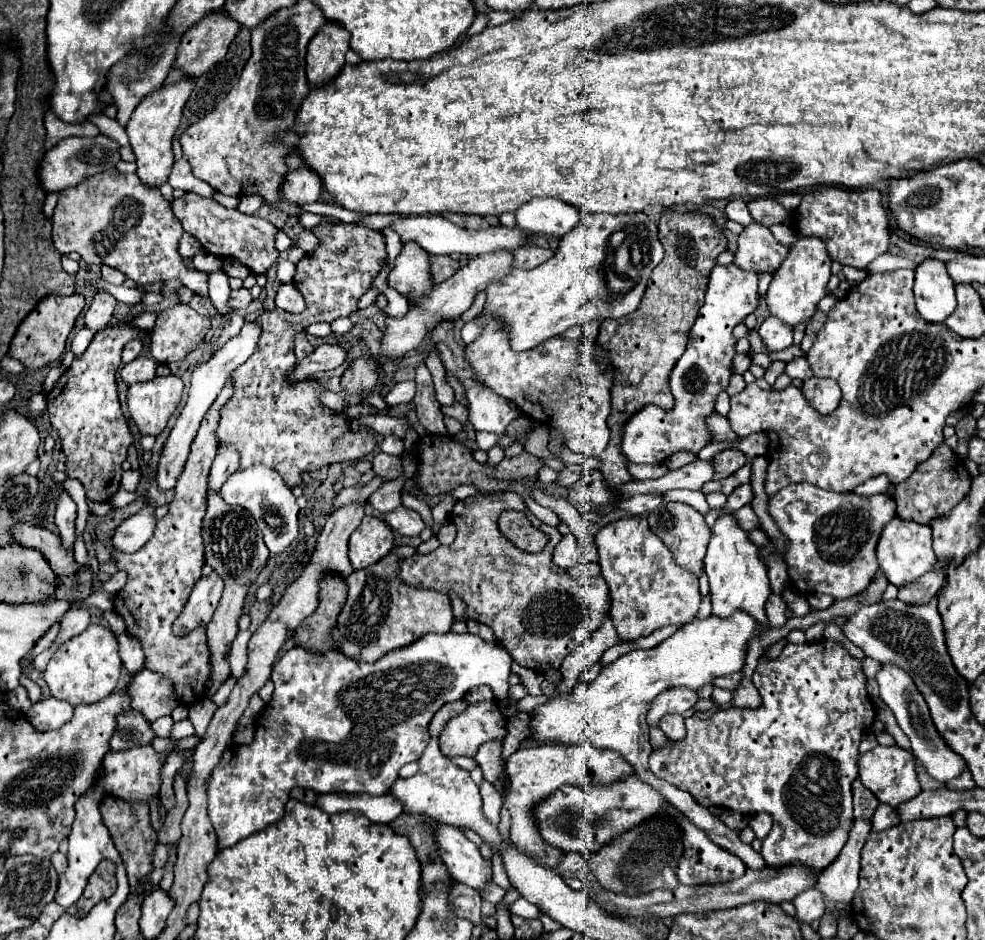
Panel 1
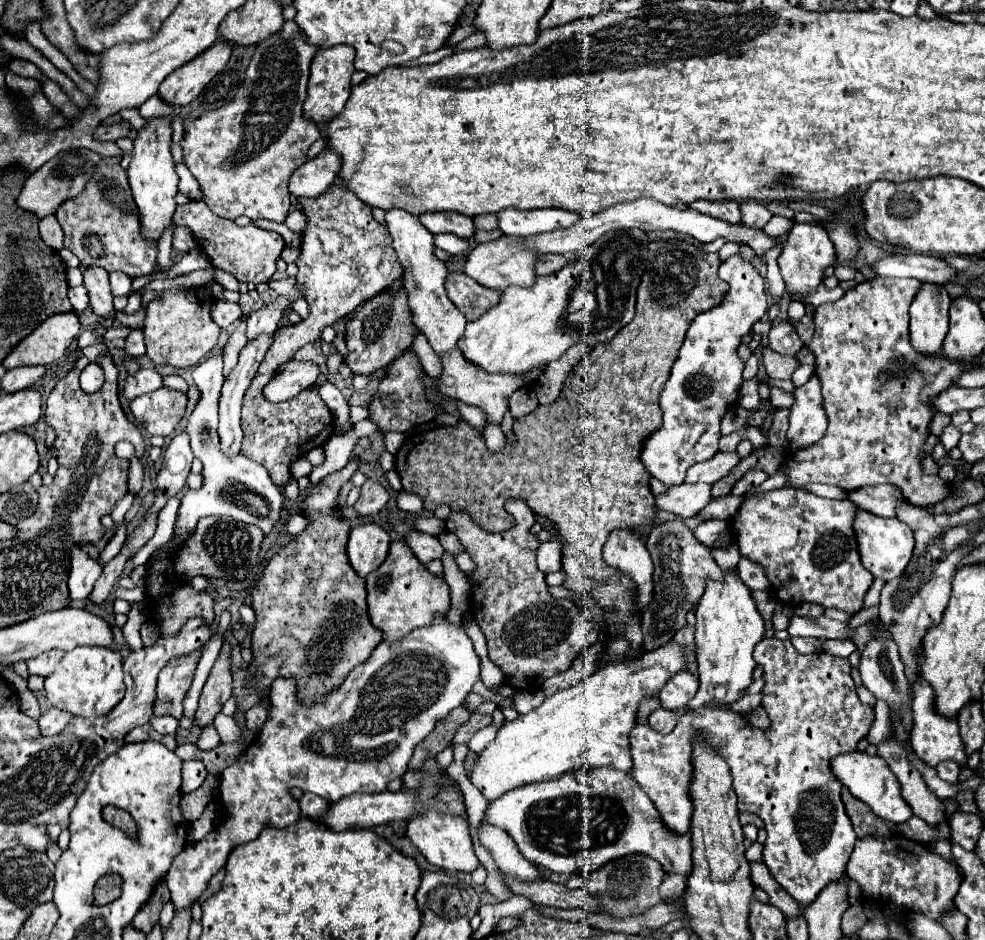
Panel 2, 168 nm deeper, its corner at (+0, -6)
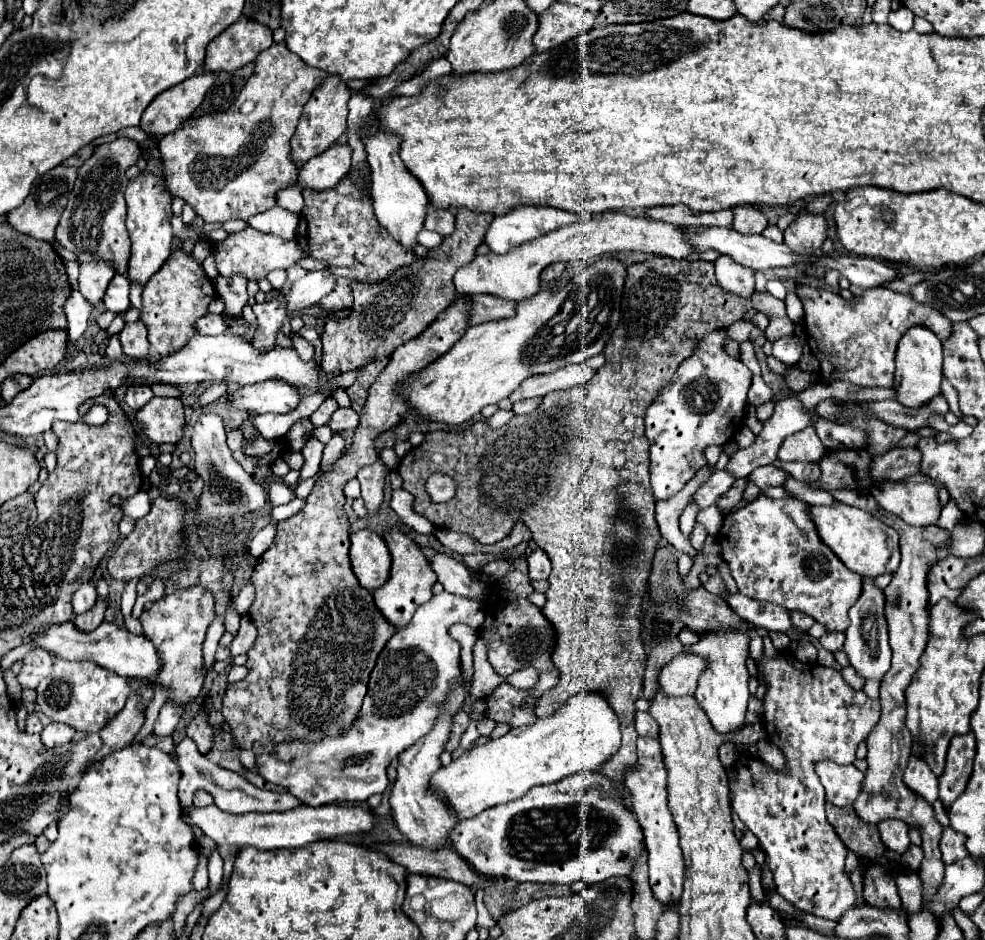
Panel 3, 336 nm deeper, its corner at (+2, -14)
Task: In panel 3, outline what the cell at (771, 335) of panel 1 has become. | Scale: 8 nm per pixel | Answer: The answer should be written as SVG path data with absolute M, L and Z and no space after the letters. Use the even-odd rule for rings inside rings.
M782 336L772 344L772 356L786 366L798 364L802 354L804 354L804 348L798 336Z

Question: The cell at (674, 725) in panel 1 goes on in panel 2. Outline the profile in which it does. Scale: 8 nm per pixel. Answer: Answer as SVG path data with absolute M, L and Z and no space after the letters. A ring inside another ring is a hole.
M658 708L658 710L650 712L650 716L648 716L648 724L654 730L658 730L660 734L672 732L672 728L676 726L676 722L678 722L678 716L672 714L670 710L664 710L664 708Z

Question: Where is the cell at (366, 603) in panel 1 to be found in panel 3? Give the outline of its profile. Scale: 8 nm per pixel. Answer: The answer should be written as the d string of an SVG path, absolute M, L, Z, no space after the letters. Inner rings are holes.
M392 528L390 532L384 534L384 540L388 544L390 556L392 556L392 568L390 568L390 578L386 580L386 584L382 588L376 588L372 592L374 602L378 606L378 610L382 612L382 616L386 616L386 620L390 624L394 624L394 628L404 628L404 624L408 624L416 612L416 608L424 602L428 602L434 594L432 594L432 586L436 582L434 572L428 566L426 556L420 552L418 544L414 544L406 534L402 534L398 528Z

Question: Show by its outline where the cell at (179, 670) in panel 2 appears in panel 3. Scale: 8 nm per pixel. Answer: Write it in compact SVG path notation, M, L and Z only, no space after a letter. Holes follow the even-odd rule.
M202 586L178 588L174 594L168 594L154 602L148 610L142 612L140 622L144 626L144 636L156 644L162 666L156 676L156 686L168 688L168 702L176 706L186 706L190 700L198 698L204 686L204 654L202 644L206 640L206 630L214 620L214 596Z

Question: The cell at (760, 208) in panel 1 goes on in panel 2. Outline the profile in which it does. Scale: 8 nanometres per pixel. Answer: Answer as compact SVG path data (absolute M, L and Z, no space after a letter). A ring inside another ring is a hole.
M742 202L740 212L742 212L742 222L748 224L750 228L764 228L764 224L772 218L772 212L758 202Z

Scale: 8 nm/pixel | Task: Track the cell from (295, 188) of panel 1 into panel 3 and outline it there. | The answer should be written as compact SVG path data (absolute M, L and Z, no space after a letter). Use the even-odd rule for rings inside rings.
M330 146L320 156L310 158L300 174L298 174L298 186L302 190L328 190L334 188L350 170L350 146Z

